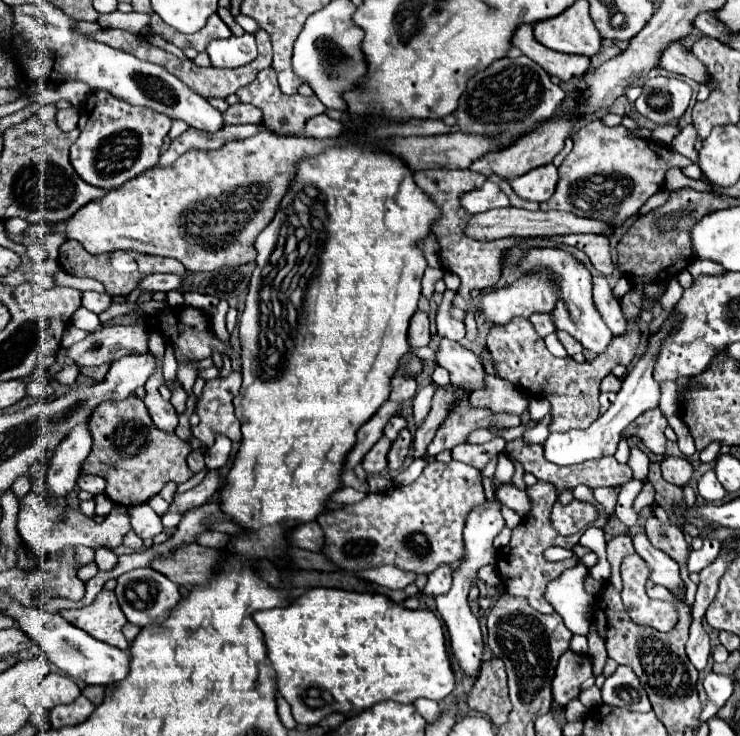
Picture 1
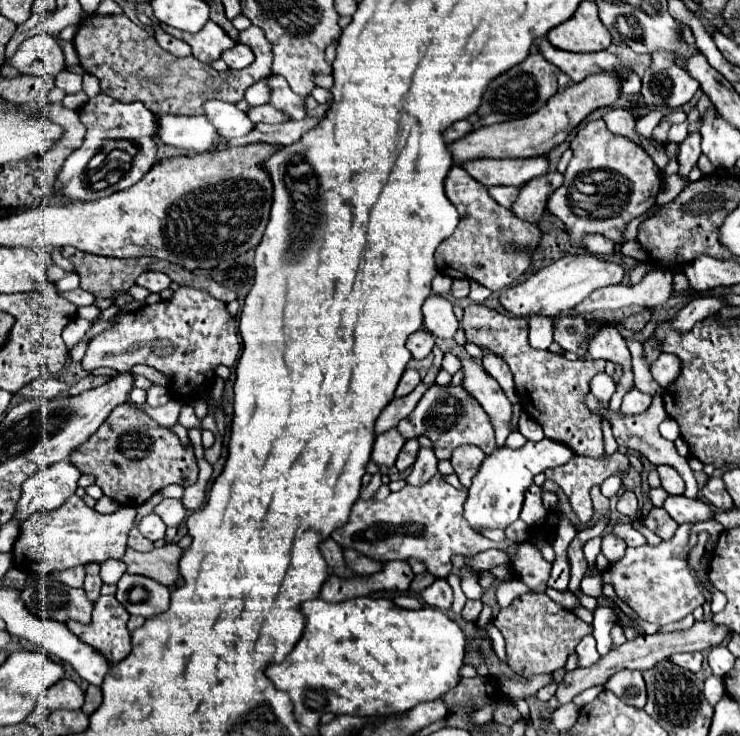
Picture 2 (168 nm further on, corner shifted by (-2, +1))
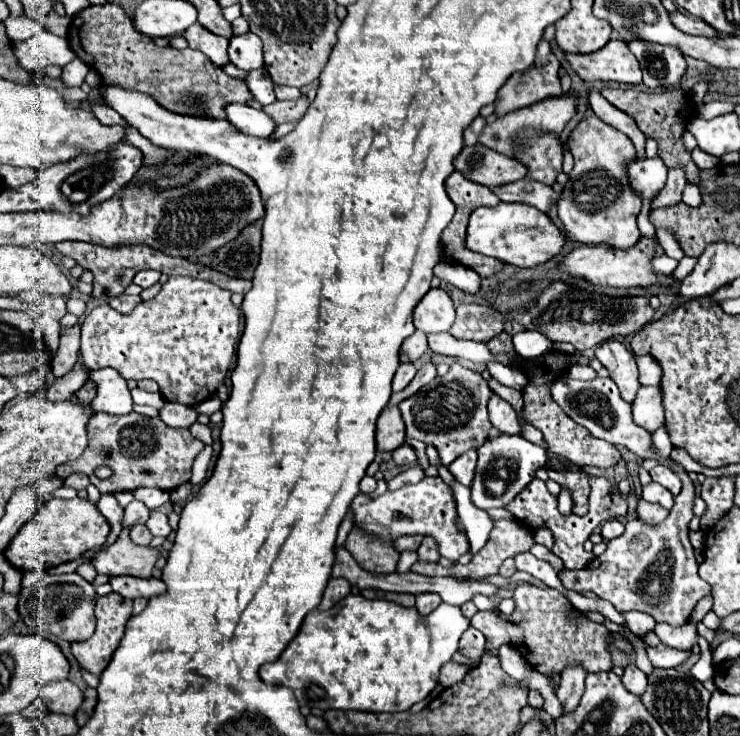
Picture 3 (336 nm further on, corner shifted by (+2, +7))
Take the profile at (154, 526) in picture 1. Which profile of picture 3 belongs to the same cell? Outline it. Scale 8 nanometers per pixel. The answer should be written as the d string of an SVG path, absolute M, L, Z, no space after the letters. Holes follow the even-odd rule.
M154 509L150 513L150 519L146 521L146 527L148 531L154 535L154 537L162 537L166 539L170 535L170 525L168 525L168 517L164 513L160 513L158 509Z

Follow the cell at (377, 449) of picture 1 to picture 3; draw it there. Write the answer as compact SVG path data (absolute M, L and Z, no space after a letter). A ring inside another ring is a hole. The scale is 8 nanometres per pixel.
M386 407L376 423L376 449L390 453L398 449L404 439L404 421L400 417L398 407Z

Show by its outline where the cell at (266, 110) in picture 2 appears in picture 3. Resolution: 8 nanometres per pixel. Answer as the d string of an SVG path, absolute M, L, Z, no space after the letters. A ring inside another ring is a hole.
M300 97L296 101L274 101L272 105L266 105L262 107L262 111L276 123L286 123L286 121L298 121L306 109L308 109L308 99L306 97Z

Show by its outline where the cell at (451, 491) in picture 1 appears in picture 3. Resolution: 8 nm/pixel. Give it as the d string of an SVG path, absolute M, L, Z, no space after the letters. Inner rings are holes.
M424 477L416 485L404 485L396 491L386 491L380 497L358 493L350 505L350 511L354 515L356 527L382 539L384 543L394 543L402 535L432 537L438 543L440 557L446 557L452 563L456 563L460 555L468 553L470 549L468 537L456 525L458 513L454 493L440 477Z

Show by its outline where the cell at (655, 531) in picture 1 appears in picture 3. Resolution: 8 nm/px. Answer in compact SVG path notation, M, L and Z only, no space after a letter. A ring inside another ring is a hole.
M644 499L638 501L636 513L638 513L638 519L644 521L644 523L648 523L648 525L660 525L668 517L668 511L664 507L652 505L652 503L644 501Z

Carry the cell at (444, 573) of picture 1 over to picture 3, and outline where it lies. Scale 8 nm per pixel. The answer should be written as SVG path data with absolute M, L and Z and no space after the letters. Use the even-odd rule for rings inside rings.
M420 593L416 595L416 609L422 615L428 615L430 611L434 611L438 605L442 603L442 599L436 593Z

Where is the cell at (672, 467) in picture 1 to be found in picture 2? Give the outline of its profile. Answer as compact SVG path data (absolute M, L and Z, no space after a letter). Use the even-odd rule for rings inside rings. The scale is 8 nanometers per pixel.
M660 465L658 473L660 473L660 483L666 489L666 493L670 493L670 495L682 495L684 493L684 481L672 467Z

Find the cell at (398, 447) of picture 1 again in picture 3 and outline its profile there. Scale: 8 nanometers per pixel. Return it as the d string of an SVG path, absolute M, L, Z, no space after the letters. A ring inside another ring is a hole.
M404 443L396 451L392 451L392 459L396 465L412 465L416 463L416 451L408 443Z

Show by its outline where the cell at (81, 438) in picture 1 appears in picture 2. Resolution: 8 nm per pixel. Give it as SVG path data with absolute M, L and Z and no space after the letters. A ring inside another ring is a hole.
M68 461L54 463L22 485L22 495L16 503L14 519L24 523L34 513L44 513L60 507L74 491L80 479L80 471Z

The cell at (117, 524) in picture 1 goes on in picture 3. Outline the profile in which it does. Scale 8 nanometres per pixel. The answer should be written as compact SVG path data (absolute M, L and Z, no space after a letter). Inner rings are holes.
M52 497L44 505L40 505L40 509L30 521L22 525L22 529L16 533L12 543L6 547L4 557L20 571L50 569L74 561L86 551L100 547L106 541L108 533L110 533L110 523L88 499Z

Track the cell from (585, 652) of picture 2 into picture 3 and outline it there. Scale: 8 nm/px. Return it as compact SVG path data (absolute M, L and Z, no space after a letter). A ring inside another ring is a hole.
M574 663L574 665L568 665L562 673L562 681L560 681L560 687L556 691L556 697L560 699L560 703L564 705L564 711L572 711L576 709L576 705L580 703L580 697L584 693L584 681L586 681L586 675L588 671L580 665L580 663Z

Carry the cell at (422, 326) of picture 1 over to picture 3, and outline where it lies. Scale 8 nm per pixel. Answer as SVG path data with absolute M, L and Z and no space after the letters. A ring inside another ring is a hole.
M416 331L412 333L400 347L400 361L416 361L418 357L422 357L428 351L428 341L426 335Z

